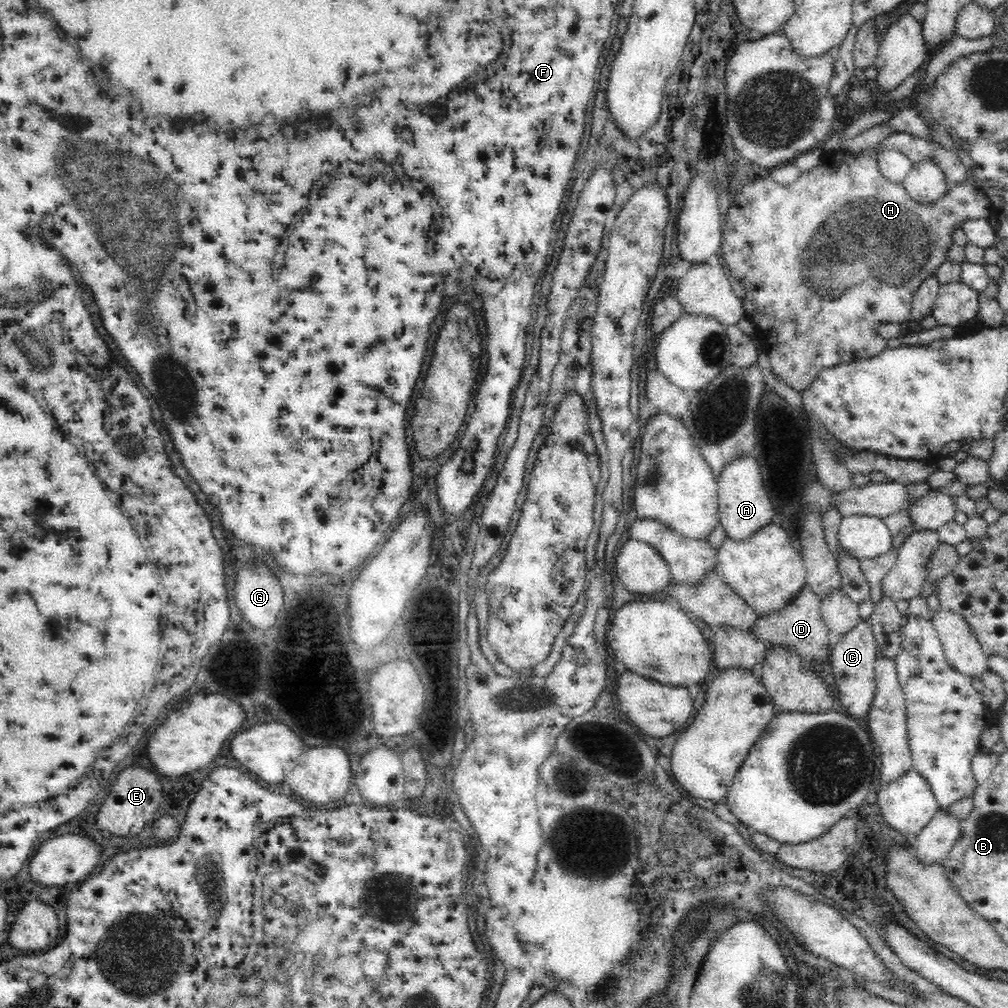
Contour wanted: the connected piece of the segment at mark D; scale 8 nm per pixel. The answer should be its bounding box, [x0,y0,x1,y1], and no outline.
[752,583,833,660]

